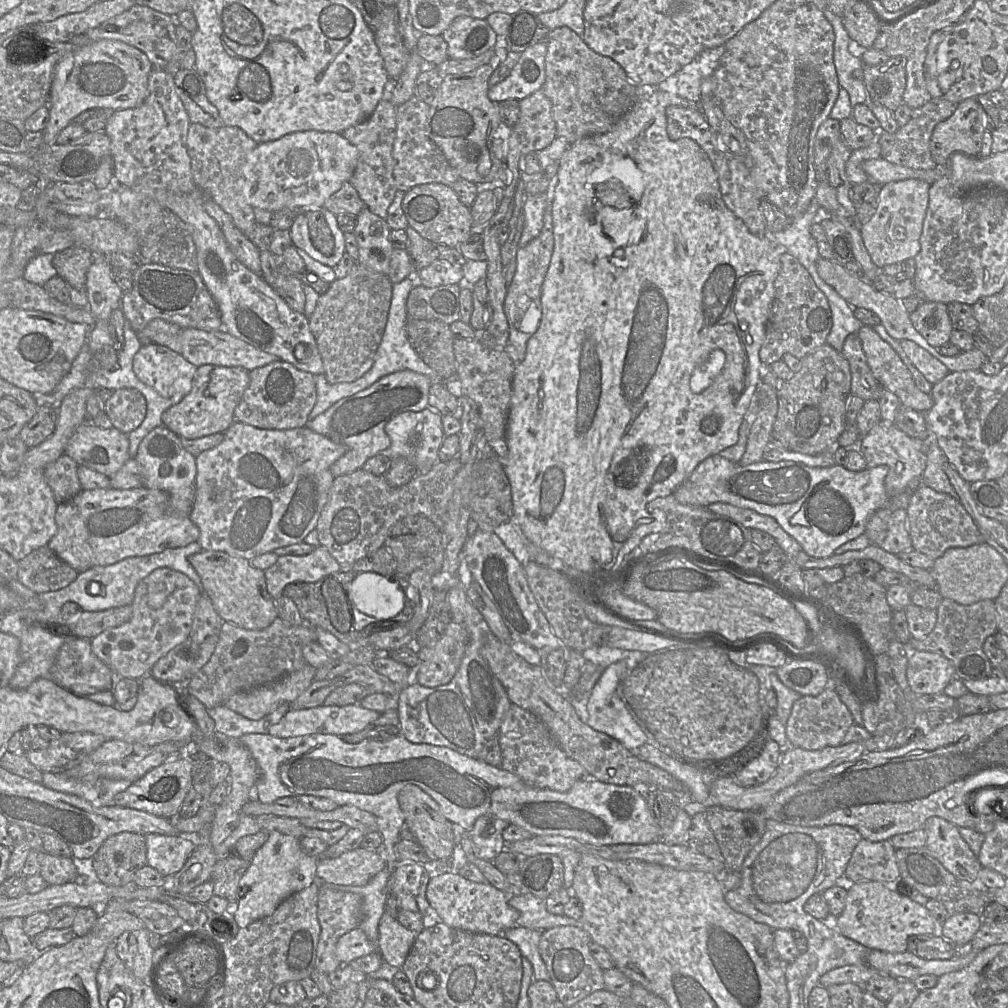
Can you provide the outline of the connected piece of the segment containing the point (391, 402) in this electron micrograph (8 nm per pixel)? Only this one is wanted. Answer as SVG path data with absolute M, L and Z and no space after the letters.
M402 370L394 372L380 378L370 387L345 398L340 399L329 407L325 412L321 413L313 420L308 421L305 425L310 430L321 434L336 444L343 446L346 451L330 468L334 478L350 474L363 467L365 462L380 454L383 450L390 446L390 438L385 432L386 424L397 415L404 412L420 412L428 407L429 389L432 385L430 379L422 374L411 370Z

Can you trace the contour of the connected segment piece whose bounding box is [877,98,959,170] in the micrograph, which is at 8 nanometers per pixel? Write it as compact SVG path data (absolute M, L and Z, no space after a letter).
M932 98L923 106L913 109L910 120L894 133L877 132L881 148L881 157L885 160L917 170L931 170L937 164L930 151L930 139L935 126L949 118L959 103L953 103L943 98Z

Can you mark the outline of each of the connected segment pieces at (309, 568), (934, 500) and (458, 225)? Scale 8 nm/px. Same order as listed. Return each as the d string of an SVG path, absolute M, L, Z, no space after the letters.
M323 547L304 556L283 555L264 571L266 588L274 599L282 596L285 586L295 582L317 582L324 576L341 570L338 562Z
M921 485L910 496L907 530L913 549L937 559L949 548L965 548L984 543L984 538L959 499Z
M429 183L411 188L405 193L402 210L409 226L434 245L458 248L472 234L473 218L470 208L463 205L452 187L445 184Z

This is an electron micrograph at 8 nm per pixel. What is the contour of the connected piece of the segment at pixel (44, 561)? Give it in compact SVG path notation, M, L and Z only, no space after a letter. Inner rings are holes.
M47 545L18 561L18 580L39 595L65 588L77 578L78 573Z

